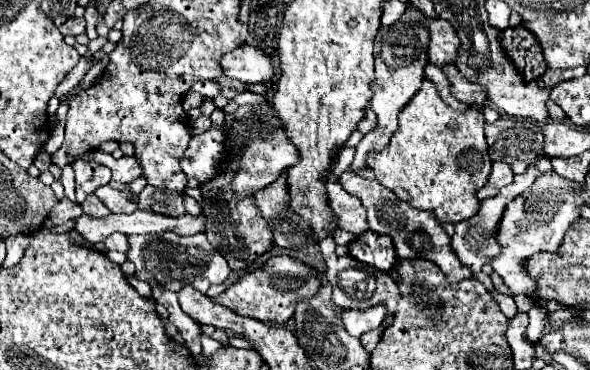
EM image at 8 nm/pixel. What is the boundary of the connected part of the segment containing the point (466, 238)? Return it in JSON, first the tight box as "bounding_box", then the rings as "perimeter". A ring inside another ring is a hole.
{"bounding_box":[451,156,553,274],"perimeter":[[[541,156],[535,166],[527,168],[523,174],[517,174],[517,176],[513,178],[513,182],[511,182],[509,186],[505,186],[505,190],[501,190],[501,194],[483,200],[479,212],[477,212],[473,218],[455,224],[455,236],[453,236],[453,240],[451,240],[451,246],[453,246],[455,254],[457,254],[457,258],[461,260],[461,264],[469,266],[471,272],[477,274],[477,272],[481,272],[481,268],[483,268],[485,264],[489,264],[489,262],[501,252],[501,246],[499,246],[499,242],[495,240],[495,232],[497,232],[499,222],[501,222],[501,218],[503,218],[505,206],[507,206],[515,196],[519,196],[525,188],[529,188],[529,186],[535,182],[537,174],[543,174],[543,172],[549,172],[549,170],[553,170],[553,168],[551,168],[551,158]]]}

